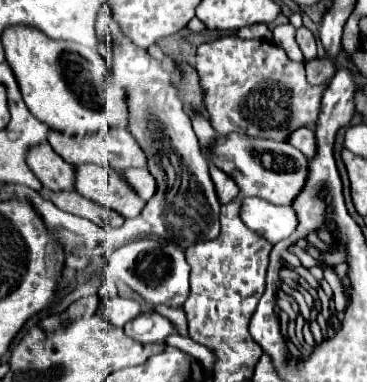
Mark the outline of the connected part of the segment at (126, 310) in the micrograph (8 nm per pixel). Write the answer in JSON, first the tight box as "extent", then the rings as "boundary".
{"extent":[101,298,139,328],"boundary":[[[111,298],[103,302],[101,314],[107,318],[107,322],[121,328],[125,322],[133,320],[139,314],[139,302],[125,298]]]}

